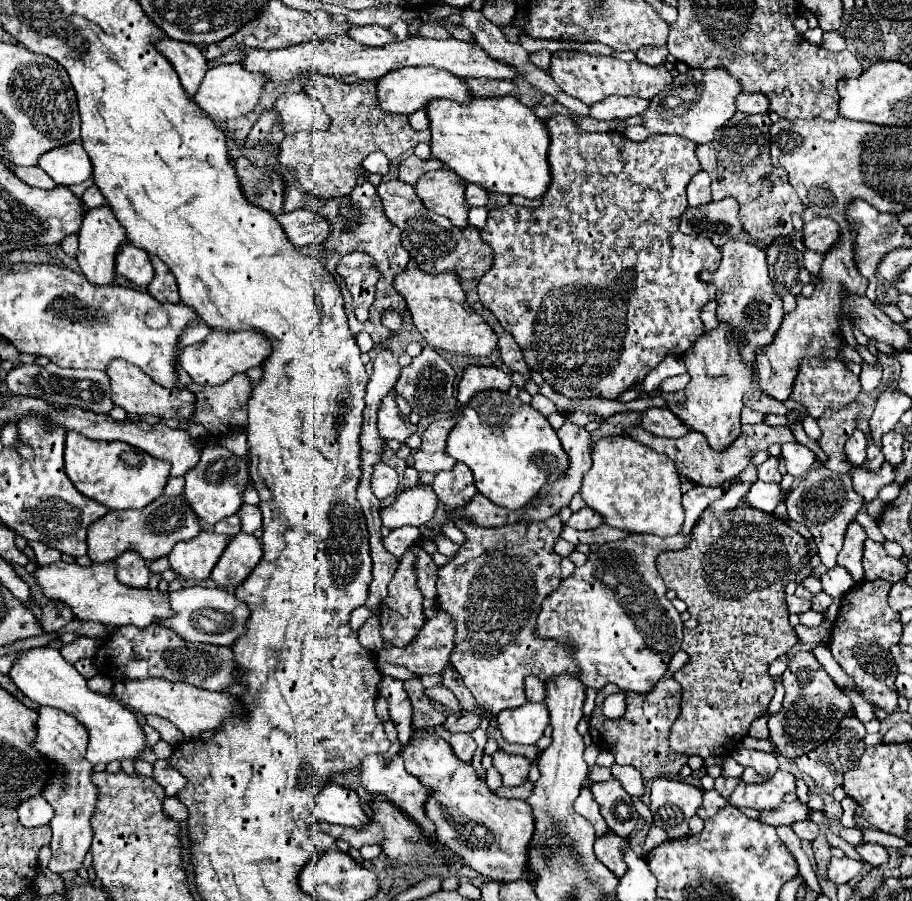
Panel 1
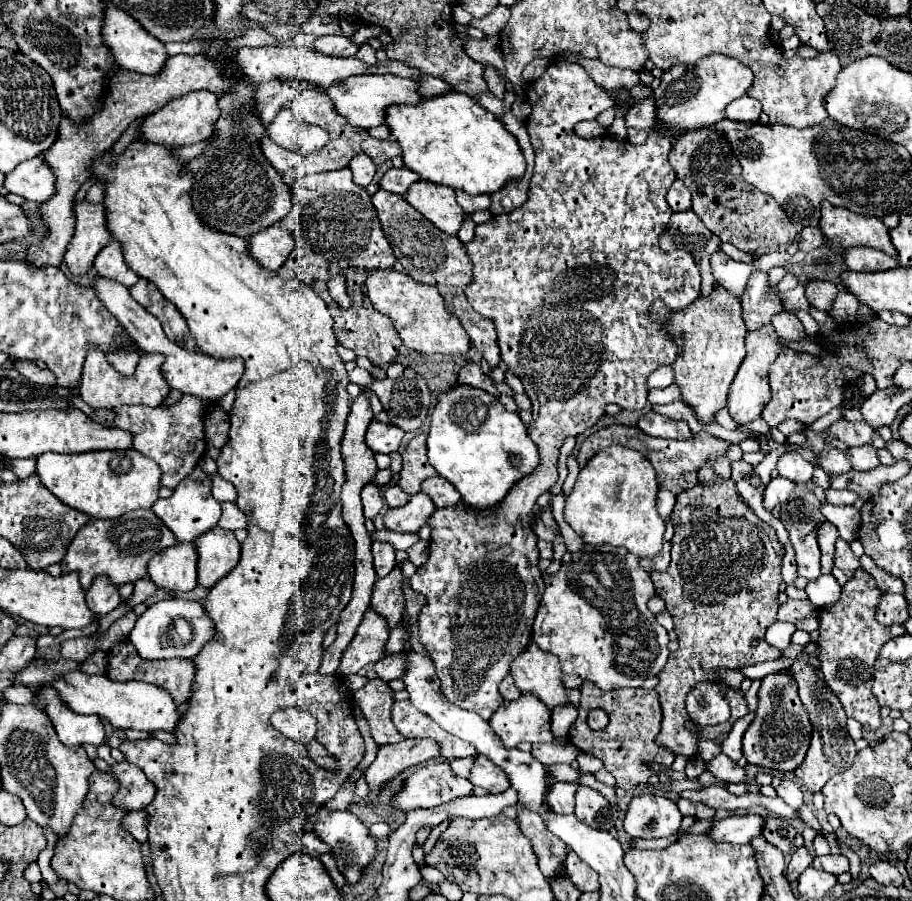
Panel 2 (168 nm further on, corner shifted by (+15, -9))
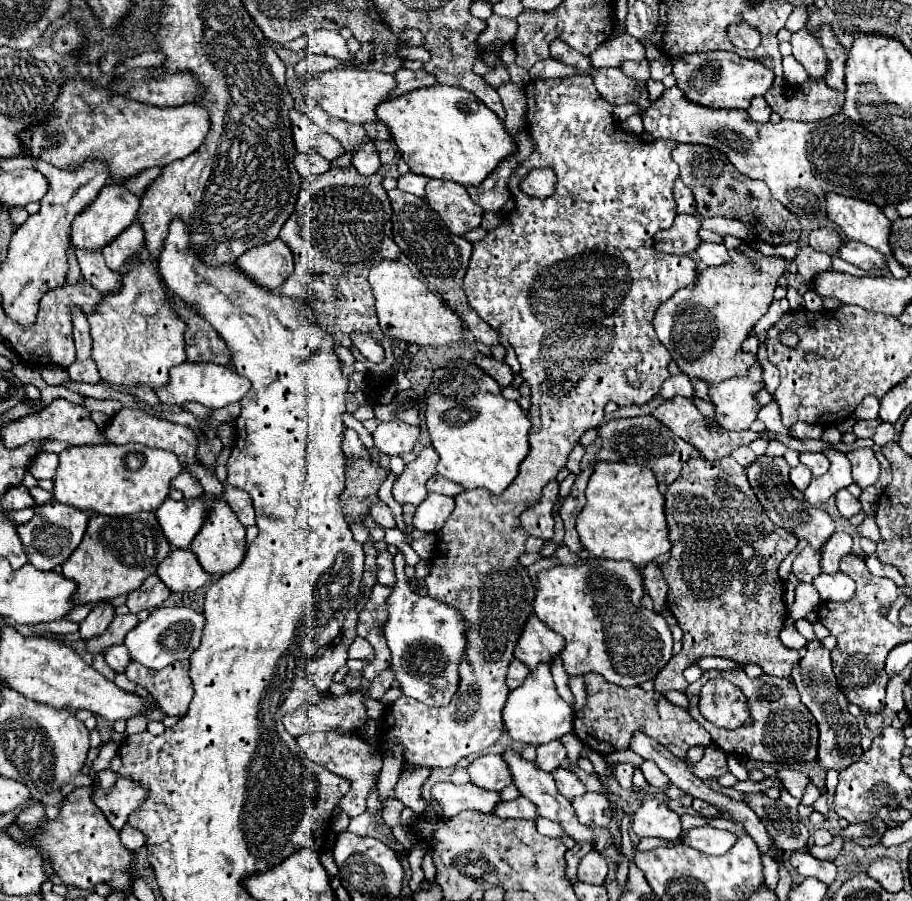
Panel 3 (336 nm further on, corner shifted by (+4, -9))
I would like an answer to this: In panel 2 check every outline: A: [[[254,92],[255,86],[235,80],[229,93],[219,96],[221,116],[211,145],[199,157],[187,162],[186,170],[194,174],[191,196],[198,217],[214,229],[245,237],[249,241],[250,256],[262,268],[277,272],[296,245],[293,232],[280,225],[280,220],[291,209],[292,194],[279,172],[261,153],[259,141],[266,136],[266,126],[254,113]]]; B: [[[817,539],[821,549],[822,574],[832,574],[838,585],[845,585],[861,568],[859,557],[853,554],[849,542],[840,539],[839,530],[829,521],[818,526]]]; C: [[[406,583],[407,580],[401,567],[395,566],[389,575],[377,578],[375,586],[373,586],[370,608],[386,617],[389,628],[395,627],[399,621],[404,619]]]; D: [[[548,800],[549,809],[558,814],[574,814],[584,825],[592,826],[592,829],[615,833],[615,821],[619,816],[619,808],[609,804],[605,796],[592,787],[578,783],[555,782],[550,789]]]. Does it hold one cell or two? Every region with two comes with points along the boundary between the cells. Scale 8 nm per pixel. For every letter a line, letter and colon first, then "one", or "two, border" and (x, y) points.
A: two, border (279, 222), (270, 224), (247, 239)
B: two, border (839, 538), (833, 545), (832, 573)
C: one
D: two, border (578, 784), (573, 797), (574, 813)

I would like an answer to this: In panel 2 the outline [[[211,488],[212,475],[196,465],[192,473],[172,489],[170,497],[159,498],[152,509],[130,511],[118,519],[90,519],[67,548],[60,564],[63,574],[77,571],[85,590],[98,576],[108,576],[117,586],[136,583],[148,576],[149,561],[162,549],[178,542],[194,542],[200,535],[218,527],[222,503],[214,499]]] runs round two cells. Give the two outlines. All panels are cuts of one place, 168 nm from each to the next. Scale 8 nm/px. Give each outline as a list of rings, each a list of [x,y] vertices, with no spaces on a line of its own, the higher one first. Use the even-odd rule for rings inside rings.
[[[196,465],[192,473],[184,477],[172,489],[170,497],[159,498],[153,504],[153,512],[155,512],[157,517],[160,517],[165,525],[168,525],[170,532],[173,532],[174,536],[177,537],[177,542],[194,542],[200,535],[204,535],[210,529],[218,527],[222,503],[214,499],[211,488],[212,475],[205,473],[199,465]]]
[[[152,509],[130,511],[118,519],[92,518],[76,533],[60,565],[63,574],[77,571],[85,590],[89,589],[93,579],[98,576],[108,576],[114,585],[123,586],[148,576],[151,558],[162,549],[177,543],[177,537]]]

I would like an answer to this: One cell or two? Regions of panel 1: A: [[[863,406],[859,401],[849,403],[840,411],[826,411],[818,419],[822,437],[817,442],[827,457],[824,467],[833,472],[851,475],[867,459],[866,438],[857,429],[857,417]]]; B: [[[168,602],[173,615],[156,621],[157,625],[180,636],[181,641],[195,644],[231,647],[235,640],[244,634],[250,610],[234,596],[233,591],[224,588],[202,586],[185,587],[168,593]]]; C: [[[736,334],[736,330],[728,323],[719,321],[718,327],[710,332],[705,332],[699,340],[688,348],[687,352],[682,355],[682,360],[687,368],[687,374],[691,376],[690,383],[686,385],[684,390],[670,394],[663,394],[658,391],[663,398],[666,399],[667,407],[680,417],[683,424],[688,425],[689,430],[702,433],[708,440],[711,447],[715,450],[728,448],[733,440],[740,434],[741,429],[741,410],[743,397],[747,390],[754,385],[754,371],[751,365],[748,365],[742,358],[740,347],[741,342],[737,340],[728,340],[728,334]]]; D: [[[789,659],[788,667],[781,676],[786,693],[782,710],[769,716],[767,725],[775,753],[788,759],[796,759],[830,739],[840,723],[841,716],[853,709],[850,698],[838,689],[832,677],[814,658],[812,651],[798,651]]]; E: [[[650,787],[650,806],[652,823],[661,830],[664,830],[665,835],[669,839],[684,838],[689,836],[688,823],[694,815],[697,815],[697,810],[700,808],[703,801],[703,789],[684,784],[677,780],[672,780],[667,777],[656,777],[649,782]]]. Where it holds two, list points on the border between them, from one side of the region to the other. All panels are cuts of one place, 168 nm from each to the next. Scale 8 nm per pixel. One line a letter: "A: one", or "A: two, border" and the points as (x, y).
A: two, border (856, 428), (847, 438), (844, 445), (846, 458), (856, 467)
B: one
C: one
D: one
E: one

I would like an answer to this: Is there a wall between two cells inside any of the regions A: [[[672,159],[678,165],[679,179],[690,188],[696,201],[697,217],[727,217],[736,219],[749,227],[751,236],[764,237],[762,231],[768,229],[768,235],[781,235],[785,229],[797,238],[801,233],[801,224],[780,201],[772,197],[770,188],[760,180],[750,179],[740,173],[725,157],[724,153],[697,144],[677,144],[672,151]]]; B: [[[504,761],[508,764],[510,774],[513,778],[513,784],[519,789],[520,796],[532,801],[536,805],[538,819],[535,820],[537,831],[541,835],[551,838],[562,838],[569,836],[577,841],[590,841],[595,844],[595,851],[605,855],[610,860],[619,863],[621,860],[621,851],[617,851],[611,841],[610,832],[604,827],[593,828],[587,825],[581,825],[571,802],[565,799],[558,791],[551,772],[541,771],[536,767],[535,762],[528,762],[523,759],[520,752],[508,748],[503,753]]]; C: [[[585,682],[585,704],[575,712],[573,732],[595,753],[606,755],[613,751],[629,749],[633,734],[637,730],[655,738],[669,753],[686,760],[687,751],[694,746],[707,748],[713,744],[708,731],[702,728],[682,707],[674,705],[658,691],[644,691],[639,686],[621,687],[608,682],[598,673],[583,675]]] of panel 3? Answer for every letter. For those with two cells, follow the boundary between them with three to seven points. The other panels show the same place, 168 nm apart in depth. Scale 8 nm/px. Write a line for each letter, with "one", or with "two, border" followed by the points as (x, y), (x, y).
A: one
B: two, border (539, 816), (554, 820), (566, 834)
C: one

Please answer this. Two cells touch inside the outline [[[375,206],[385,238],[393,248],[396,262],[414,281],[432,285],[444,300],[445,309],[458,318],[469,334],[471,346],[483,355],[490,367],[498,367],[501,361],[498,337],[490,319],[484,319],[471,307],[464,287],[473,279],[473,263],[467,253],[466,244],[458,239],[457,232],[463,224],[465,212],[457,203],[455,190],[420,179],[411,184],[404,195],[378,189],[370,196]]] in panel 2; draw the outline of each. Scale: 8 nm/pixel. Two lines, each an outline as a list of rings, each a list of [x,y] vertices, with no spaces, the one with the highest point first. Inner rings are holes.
[[[420,179],[411,184],[404,198],[440,231],[457,236],[466,214],[457,203],[454,189]]]
[[[379,188],[370,199],[375,206],[383,234],[393,248],[396,262],[403,267],[402,272],[409,274],[417,283],[436,288],[444,300],[445,309],[458,318],[469,334],[471,346],[480,351],[482,359],[485,359],[491,368],[498,367],[501,357],[493,321],[477,314],[465,296],[464,287],[473,279],[473,263],[467,253],[466,244],[456,236],[446,235],[421,216],[405,201],[404,195]]]

